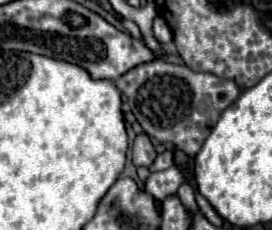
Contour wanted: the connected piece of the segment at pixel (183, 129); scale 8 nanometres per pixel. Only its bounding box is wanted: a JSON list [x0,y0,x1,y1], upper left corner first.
[114,59,238,155]

